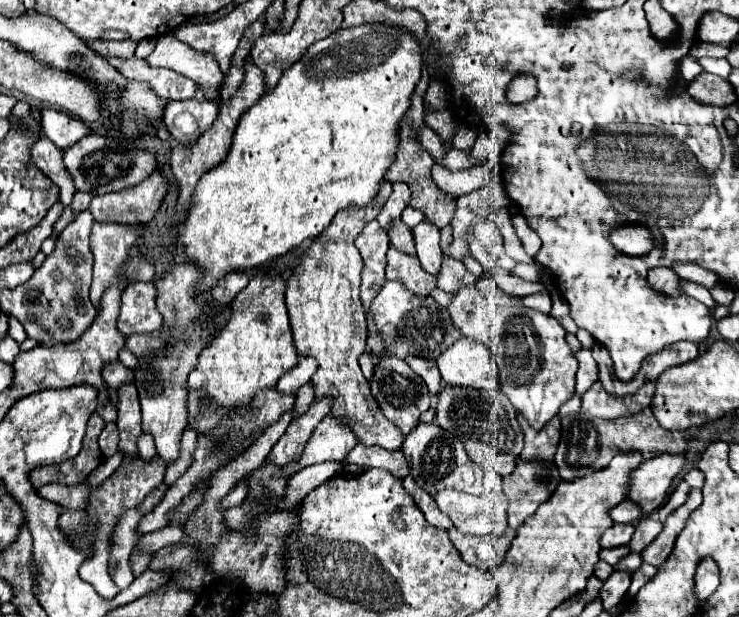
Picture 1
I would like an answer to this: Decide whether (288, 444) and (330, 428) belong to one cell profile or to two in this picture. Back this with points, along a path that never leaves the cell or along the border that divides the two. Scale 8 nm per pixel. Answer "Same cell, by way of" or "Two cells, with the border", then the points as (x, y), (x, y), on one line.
Two cells, with the border (284, 468), (288, 464), (299, 462), (307, 443), (315, 432), (315, 427), (318, 427), (318, 424), (328, 416)

